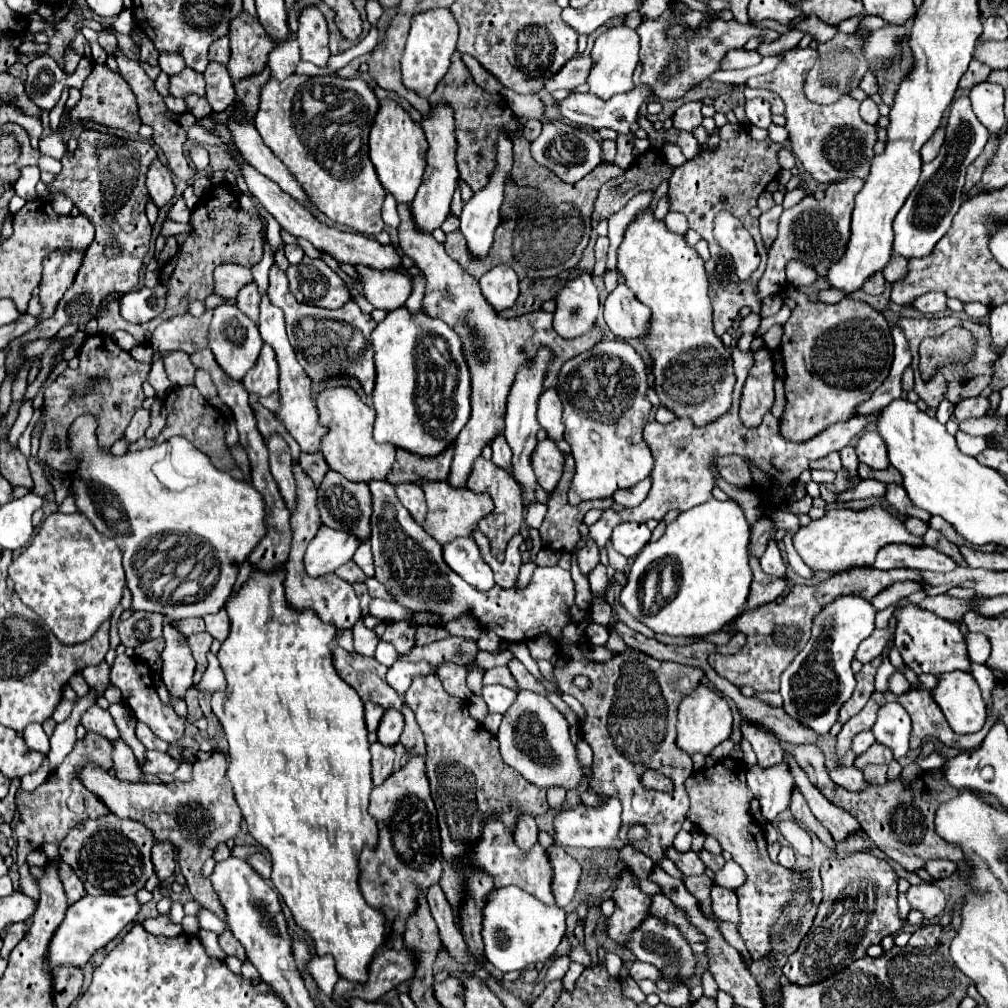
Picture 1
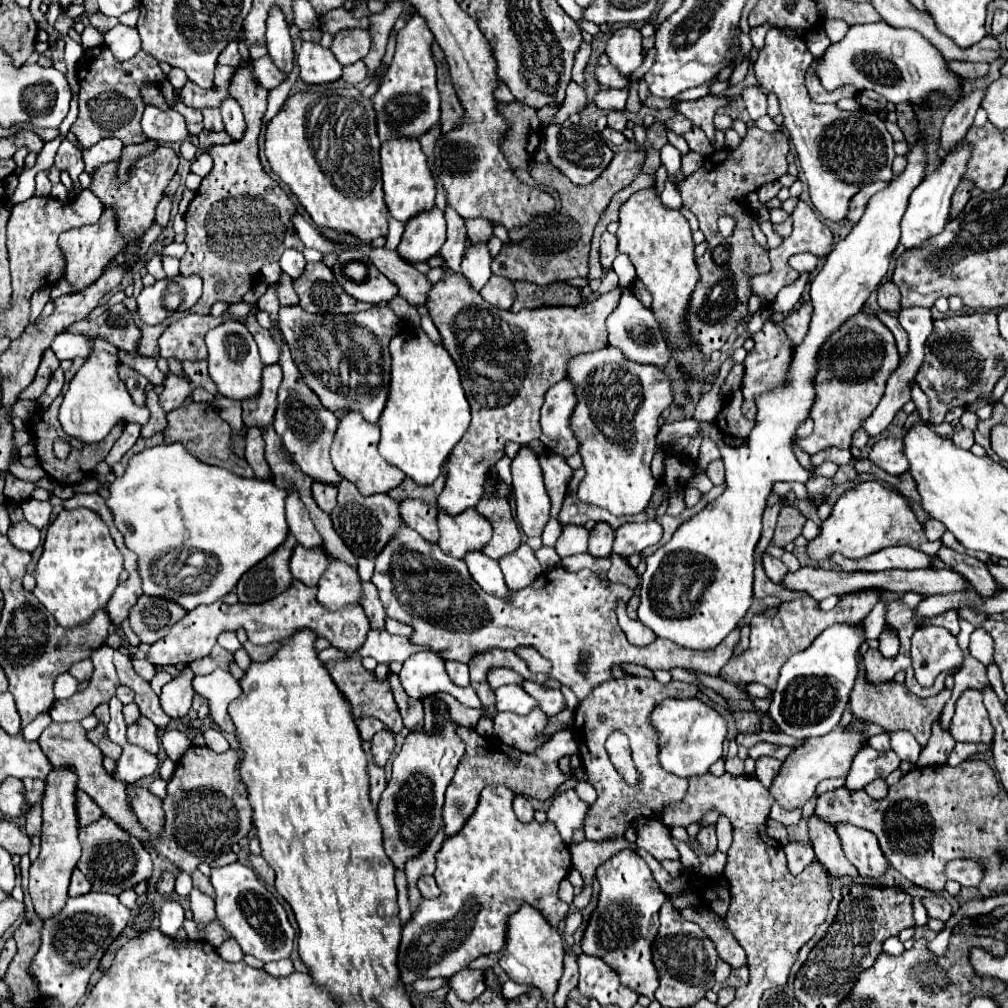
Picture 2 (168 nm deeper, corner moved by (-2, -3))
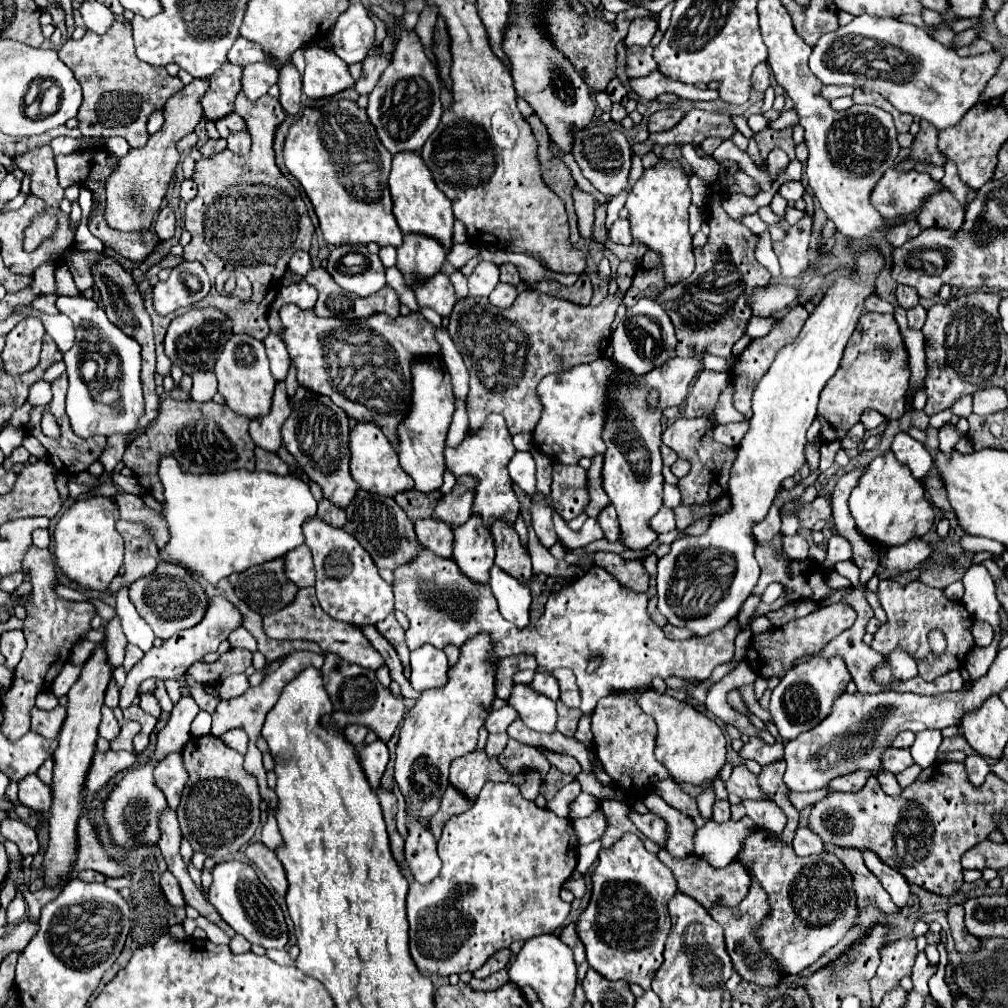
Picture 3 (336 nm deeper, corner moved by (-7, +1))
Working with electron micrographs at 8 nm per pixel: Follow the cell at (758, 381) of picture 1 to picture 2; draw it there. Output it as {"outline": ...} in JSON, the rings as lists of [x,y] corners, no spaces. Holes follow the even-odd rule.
{"outline":[[[772,321],[764,323],[764,327],[758,333],[754,333],[752,339],[754,339],[756,345],[744,359],[744,379],[742,379],[742,393],[744,393],[742,413],[744,413],[746,419],[756,417],[754,397],[758,397],[760,393],[766,393],[768,389],[772,389],[772,385],[780,385],[780,377],[784,377],[784,369],[786,369],[788,361],[792,359],[792,349],[794,349],[794,345],[786,337],[784,329],[780,329]]]}

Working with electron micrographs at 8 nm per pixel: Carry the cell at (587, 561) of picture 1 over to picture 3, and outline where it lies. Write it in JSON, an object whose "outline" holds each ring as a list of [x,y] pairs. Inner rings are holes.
{"outline":[[[607,505],[607,507],[599,513],[597,521],[599,521],[599,525],[601,525],[601,529],[603,529],[603,535],[605,535],[605,539],[607,539],[609,543],[613,543],[613,541],[619,539],[619,535],[621,535],[621,533],[619,533],[619,521],[617,521],[617,513],[615,513],[613,505]]]}

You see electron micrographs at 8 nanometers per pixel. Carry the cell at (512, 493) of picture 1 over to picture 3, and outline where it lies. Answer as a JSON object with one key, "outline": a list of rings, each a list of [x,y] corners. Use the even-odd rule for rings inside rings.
{"outline":[[[495,521],[491,533],[497,549],[495,565],[519,579],[521,583],[527,583],[531,579],[531,555],[521,545],[515,527],[507,521]]]}

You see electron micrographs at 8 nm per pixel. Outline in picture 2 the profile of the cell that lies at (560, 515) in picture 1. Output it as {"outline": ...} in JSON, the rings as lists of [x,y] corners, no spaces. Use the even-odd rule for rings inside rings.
{"outline":[[[584,469],[574,471],[572,481],[570,481],[570,485],[568,485],[568,493],[566,493],[564,505],[562,505],[562,511],[560,511],[560,515],[558,515],[558,521],[560,521],[562,525],[566,525],[566,523],[584,525],[586,521],[594,519],[594,521],[606,521],[606,523],[610,523],[610,525],[616,529],[620,523],[632,521],[630,517],[616,517],[616,515],[608,513],[606,509],[600,509],[600,507],[582,503],[582,501],[578,499],[578,495],[576,495],[578,481],[582,481],[582,477],[584,477]]]}

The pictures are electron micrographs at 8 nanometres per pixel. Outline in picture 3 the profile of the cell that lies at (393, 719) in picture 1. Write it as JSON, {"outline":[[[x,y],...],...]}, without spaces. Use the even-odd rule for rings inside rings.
{"outline":[[[377,739],[369,745],[365,745],[361,751],[359,751],[359,761],[363,765],[363,771],[371,783],[373,789],[377,789],[383,773],[385,773],[385,767],[387,767],[387,761],[389,761],[389,751],[387,751],[387,743]]]}

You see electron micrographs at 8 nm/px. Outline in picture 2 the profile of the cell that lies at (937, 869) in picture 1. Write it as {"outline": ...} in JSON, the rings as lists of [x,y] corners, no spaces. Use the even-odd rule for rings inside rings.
{"outline":[[[954,859],[946,865],[946,877],[958,881],[962,887],[978,887],[984,877],[984,863],[972,859]]]}

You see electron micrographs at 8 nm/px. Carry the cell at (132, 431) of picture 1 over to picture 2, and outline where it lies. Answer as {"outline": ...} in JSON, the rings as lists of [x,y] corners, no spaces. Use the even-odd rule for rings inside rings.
{"outline":[[[126,425],[124,427],[124,431],[122,431],[122,435],[118,437],[118,441],[114,443],[114,447],[110,449],[110,453],[108,453],[108,457],[104,459],[110,467],[114,465],[114,463],[118,463],[120,459],[122,459],[122,455],[136,443],[136,439],[140,437],[140,425]]]}

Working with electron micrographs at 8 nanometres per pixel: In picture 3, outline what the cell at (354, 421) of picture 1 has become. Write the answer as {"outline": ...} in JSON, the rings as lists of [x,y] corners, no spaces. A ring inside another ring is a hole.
{"outline":[[[369,421],[357,423],[349,435],[349,453],[351,453],[351,477],[357,481],[361,489],[383,497],[393,497],[395,493],[413,487],[413,479],[401,469],[397,453],[391,447],[385,433],[381,433],[381,427]]]}

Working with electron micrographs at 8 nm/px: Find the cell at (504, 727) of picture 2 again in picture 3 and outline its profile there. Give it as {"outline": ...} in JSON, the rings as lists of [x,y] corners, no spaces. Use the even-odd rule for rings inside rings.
{"outline":[[[509,705],[501,707],[501,709],[495,709],[489,713],[489,717],[485,719],[485,727],[489,733],[501,733],[505,731],[513,721],[517,719],[517,711]]]}

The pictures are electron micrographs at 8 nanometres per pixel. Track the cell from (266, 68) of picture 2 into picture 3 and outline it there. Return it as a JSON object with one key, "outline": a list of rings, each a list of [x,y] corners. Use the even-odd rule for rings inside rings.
{"outline":[[[253,63],[243,69],[243,91],[249,99],[257,99],[269,91],[271,85],[277,83],[277,69],[269,63]]]}

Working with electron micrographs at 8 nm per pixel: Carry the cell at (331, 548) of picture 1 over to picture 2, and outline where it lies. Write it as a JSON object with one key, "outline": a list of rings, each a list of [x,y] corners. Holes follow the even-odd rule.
{"outline":[[[296,545],[290,557],[292,577],[304,585],[316,585],[326,565],[328,565],[328,559],[320,549],[304,549],[302,545]]]}

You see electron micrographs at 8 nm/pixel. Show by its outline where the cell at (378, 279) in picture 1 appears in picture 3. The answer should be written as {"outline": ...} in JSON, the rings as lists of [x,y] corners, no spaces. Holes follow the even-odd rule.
{"outline":[[[341,245],[341,247],[333,249],[331,255],[329,255],[329,261],[327,261],[327,271],[337,281],[337,285],[341,285],[345,291],[357,293],[359,297],[373,295],[373,293],[381,291],[387,285],[385,267],[383,267],[379,255],[369,253],[365,245]],[[347,253],[365,255],[369,265],[359,269],[359,271],[349,269],[347,265],[343,265],[343,257]]]}

